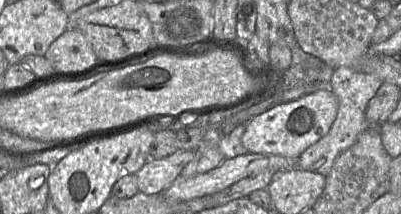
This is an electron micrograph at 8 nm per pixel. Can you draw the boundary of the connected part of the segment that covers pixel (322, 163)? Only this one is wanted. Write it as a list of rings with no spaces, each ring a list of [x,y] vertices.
[[[349,67],[334,68],[329,84],[322,89],[332,91],[338,100],[336,119],[324,137],[299,155],[299,168],[325,176],[330,172],[336,158],[354,145],[358,137],[369,127],[365,118],[366,108],[382,83],[376,76],[357,72]]]

